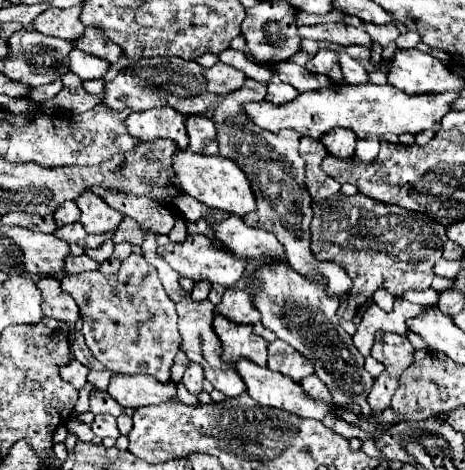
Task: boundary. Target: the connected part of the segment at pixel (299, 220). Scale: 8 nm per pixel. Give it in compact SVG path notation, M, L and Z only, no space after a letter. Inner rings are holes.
M246 79L238 91L222 97L222 101L214 107L210 115L210 119L216 125L218 153L222 157L236 161L236 165L248 177L256 197L256 211L244 215L242 219L246 221L246 225L258 225L260 229L268 229L270 233L274 233L286 251L286 261L296 273L310 275L312 279L324 275L328 279L326 293L344 297L344 293L348 293L352 285L352 279L346 275L344 269L340 269L340 265L330 261L318 261L310 251L312 199L304 185L304 159L298 153L300 133L294 129L282 129L278 133L264 131L254 123L250 123L250 119L242 111L242 103L262 101L264 97L266 97L266 85L254 79Z

